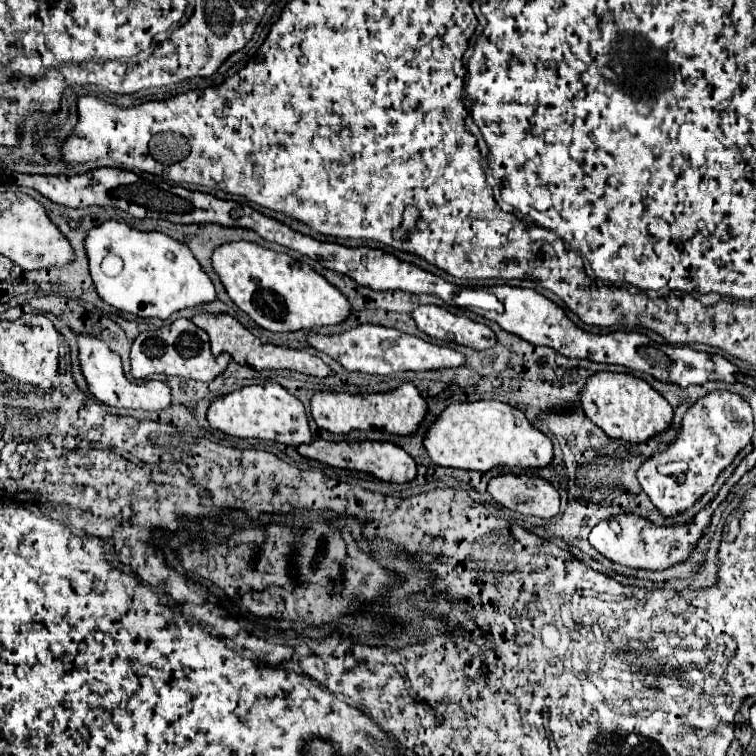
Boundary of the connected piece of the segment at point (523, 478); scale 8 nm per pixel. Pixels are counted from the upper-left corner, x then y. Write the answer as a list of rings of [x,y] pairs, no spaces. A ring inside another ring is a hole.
[[[500,475],[488,483],[490,497],[516,513],[552,519],[558,513],[558,491],[544,479],[534,475]]]

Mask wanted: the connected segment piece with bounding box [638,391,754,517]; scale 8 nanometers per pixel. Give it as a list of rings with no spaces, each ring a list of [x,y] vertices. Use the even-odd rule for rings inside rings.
[[[712,391],[710,395],[706,395],[706,399],[694,403],[694,407],[690,407],[690,411],[684,415],[682,431],[678,433],[676,443],[654,453],[654,457],[640,467],[638,481],[664,517],[676,517],[680,513],[686,513],[716,483],[718,475],[734,461],[734,457],[750,443],[752,431],[754,425],[750,405],[730,391]],[[680,459],[690,465],[690,471],[682,477],[682,483],[676,485],[672,477],[664,477],[658,469],[660,463]]]

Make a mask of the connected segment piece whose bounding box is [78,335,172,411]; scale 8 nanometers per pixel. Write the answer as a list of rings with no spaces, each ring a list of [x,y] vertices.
[[[78,335],[78,345],[80,345],[80,365],[82,373],[88,381],[90,391],[94,393],[96,399],[110,407],[120,407],[120,409],[144,409],[144,411],[162,411],[172,405],[172,393],[170,387],[162,381],[130,381],[126,379],[122,371],[120,357],[108,349],[108,345],[96,337],[88,335]]]

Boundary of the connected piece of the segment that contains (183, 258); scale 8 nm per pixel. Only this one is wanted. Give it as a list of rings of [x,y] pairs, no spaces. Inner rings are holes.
[[[106,221],[94,227],[86,237],[86,251],[90,259],[90,273],[98,295],[112,307],[128,311],[140,317],[168,319],[174,311],[194,309],[216,299],[212,279],[204,273],[192,251],[160,231],[140,231],[126,223]],[[114,253],[124,261],[124,269],[114,279],[104,275],[100,269],[102,259]]]

